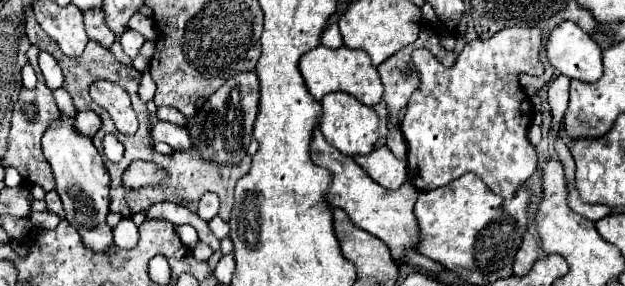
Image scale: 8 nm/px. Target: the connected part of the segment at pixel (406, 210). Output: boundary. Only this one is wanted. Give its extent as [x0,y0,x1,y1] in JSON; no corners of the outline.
[310,126,420,260]

